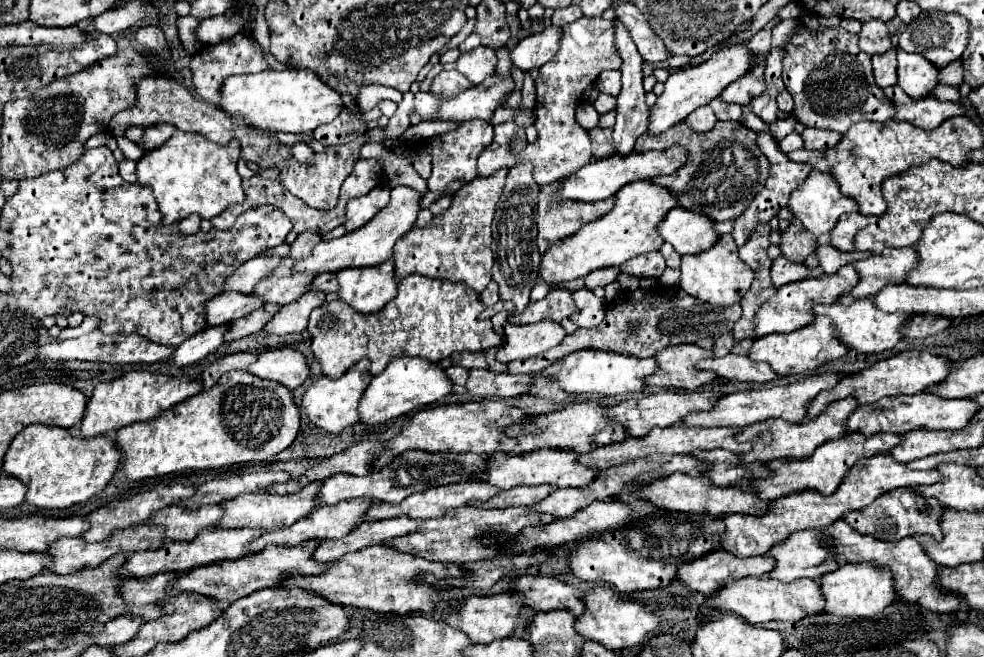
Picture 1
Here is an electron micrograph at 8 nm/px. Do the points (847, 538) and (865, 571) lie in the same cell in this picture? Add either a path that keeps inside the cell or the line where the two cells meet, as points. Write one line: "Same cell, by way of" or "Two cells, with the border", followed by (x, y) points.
Two cells, with the border (839, 567), (849, 563), (870, 561), (875, 565), (890, 569), (895, 580), (898, 598)

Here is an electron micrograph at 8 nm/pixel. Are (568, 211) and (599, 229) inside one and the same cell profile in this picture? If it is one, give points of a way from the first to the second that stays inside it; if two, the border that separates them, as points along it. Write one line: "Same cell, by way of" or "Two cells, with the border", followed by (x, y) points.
Two cells, with the border (550, 247), (554, 242), (564, 241), (564, 238), (569, 238), (572, 234), (575, 234), (584, 224), (593, 222), (607, 214), (614, 207), (615, 197)

